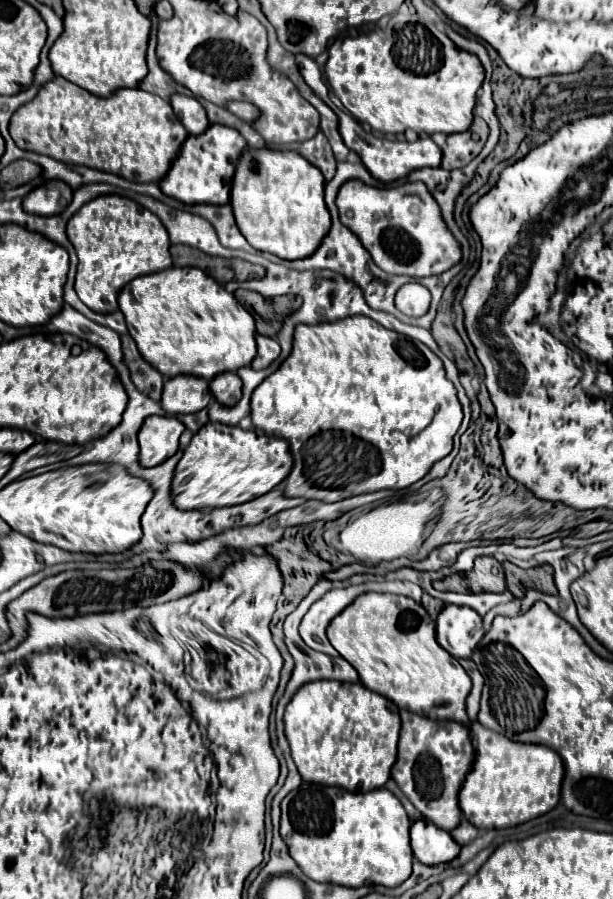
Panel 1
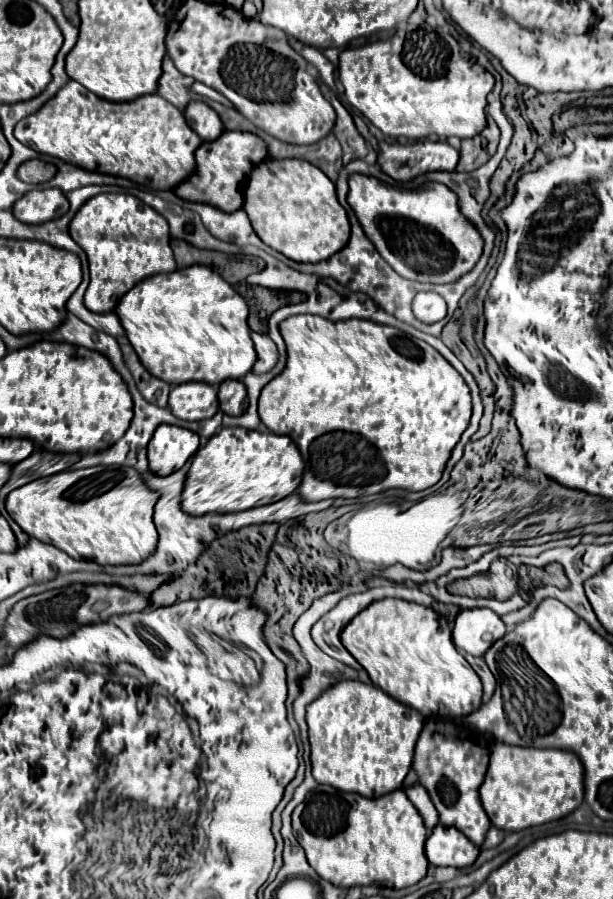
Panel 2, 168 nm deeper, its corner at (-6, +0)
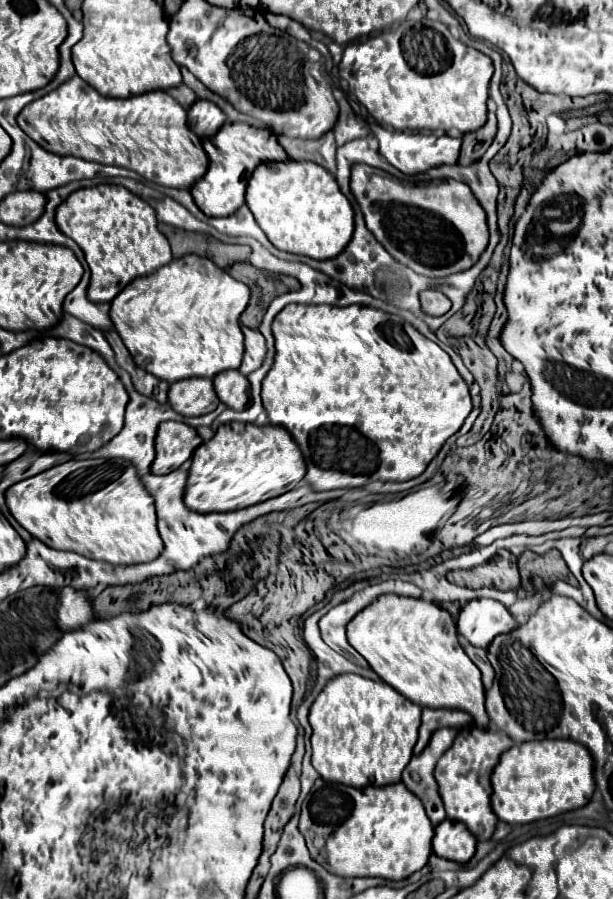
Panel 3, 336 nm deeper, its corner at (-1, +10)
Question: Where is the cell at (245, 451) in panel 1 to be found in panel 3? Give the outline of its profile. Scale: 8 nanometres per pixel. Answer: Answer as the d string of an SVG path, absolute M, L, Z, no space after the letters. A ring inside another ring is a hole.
M229 422L219 426L215 436L195 450L183 500L195 512L231 512L281 496L295 488L303 476L301 450L283 426Z

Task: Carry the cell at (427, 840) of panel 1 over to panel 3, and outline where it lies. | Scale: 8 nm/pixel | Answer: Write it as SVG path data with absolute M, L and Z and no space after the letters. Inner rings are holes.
M447 818L435 826L433 852L441 858L467 862L475 854L475 844L475 836L471 836L471 832L467 832L467 826L459 824L457 820Z

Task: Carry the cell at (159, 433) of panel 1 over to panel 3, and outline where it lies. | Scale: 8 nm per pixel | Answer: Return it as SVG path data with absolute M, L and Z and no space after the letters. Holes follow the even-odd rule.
M163 422L155 436L155 460L151 464L153 474L169 474L193 456L201 444L195 428L183 422Z

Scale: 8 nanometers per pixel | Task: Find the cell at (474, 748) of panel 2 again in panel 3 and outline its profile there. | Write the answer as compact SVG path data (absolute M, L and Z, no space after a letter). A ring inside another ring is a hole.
M465 726L459 730L451 748L435 764L435 780L439 784L439 794L445 806L445 814L451 820L463 822L477 840L489 840L495 830L497 816L491 810L491 770L497 764L501 752L511 748L513 740L501 730L481 730L477 726ZM485 774L487 774L487 794L485 794Z

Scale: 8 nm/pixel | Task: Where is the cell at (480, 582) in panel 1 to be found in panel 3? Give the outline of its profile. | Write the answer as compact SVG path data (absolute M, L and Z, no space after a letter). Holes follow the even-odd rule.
M499 550L495 558L477 568L449 572L447 580L471 589L489 587L500 591L517 592L519 588L517 557L507 550Z

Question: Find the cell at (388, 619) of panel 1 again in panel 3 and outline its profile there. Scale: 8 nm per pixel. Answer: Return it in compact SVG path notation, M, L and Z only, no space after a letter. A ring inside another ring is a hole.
M383 594L367 608L363 608L349 624L347 624L347 640L349 644L369 662L373 672L401 692L405 698L411 698L419 706L429 708L457 708L465 710L473 716L477 727L488 729L489 718L485 712L485 698L483 698L483 684L479 668L469 660L461 644L455 636L455 624L447 610L433 602L425 602L423 598L409 598L397 594Z

